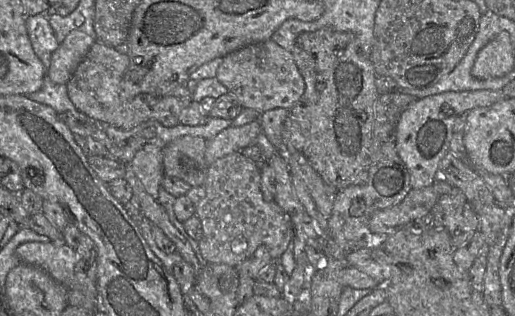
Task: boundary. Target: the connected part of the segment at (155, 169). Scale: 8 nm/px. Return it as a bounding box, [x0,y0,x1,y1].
[129,144,165,199]

